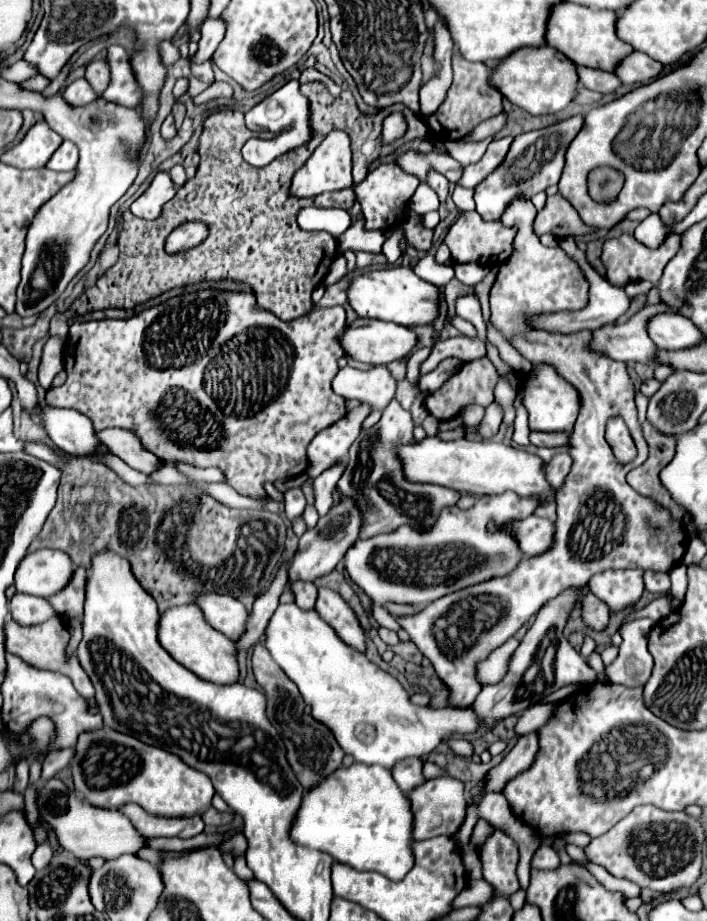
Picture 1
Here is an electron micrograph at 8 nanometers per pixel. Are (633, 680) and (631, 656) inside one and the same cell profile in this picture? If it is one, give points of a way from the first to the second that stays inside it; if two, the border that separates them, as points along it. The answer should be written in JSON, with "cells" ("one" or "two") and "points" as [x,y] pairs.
{"cells":"one","points":[[630,668]]}

